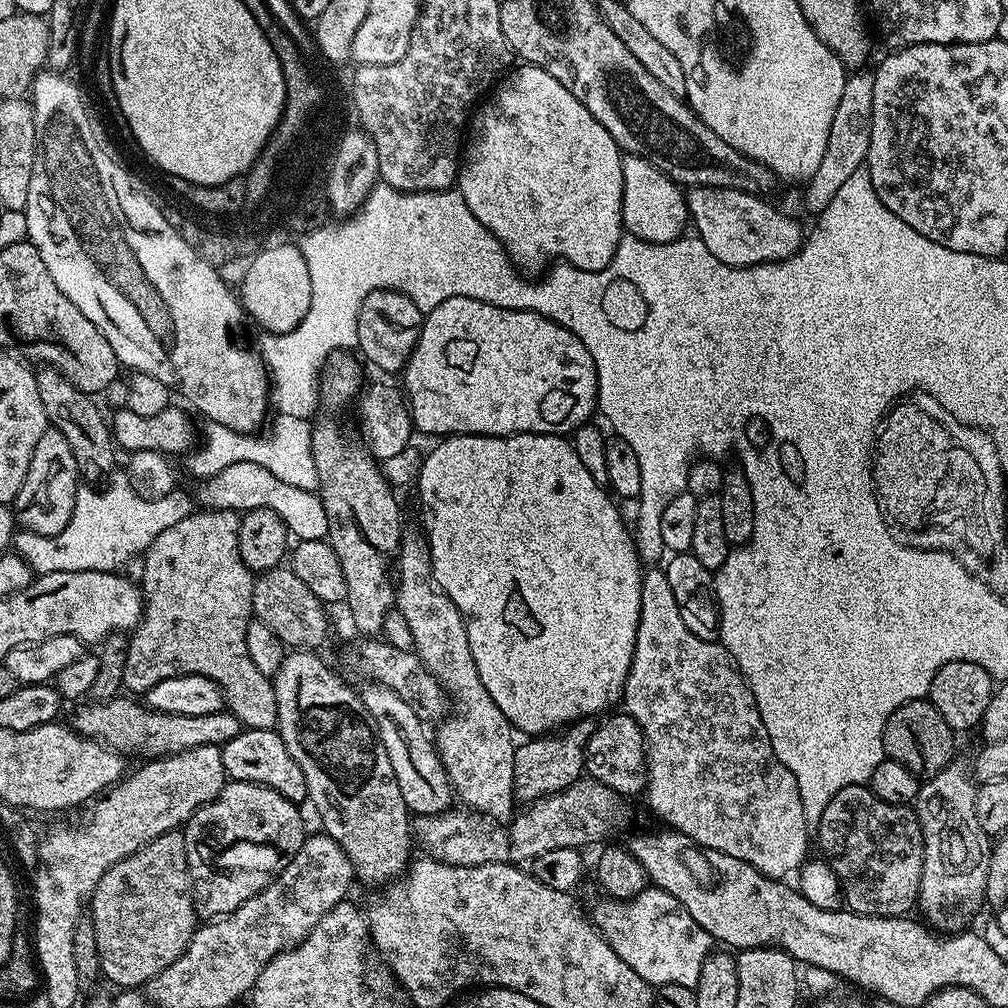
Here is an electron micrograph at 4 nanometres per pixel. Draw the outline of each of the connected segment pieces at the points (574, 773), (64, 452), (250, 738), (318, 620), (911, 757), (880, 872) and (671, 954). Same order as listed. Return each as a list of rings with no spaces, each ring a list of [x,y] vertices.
[[[585,718],[561,727],[551,734],[533,736],[517,743],[516,753],[514,754],[514,770],[512,771],[516,779],[515,799],[517,801],[524,800],[525,805],[530,805],[535,803],[536,800],[544,799],[545,796],[552,796],[556,792],[566,790],[575,780],[581,779],[585,775],[584,745],[594,734],[596,725],[595,719]]]
[[[49,426],[34,446],[30,470],[26,470],[26,482],[22,482],[22,490],[18,490],[14,501],[17,525],[35,536],[57,536],[66,530],[66,522],[70,522],[74,514],[77,487],[78,473],[70,442],[66,442],[62,430]]]
[[[244,728],[237,736],[230,738],[230,742],[222,745],[220,753],[224,775],[229,781],[241,780],[251,784],[261,784],[282,794],[282,798],[291,800],[297,806],[307,801],[306,778],[302,775],[298,762],[290,758],[290,750],[286,750],[286,742],[282,742],[279,732],[271,728],[266,730]]]
[[[291,567],[272,568],[259,573],[252,582],[252,615],[261,620],[289,649],[316,650],[328,636],[326,606],[314,598],[314,590],[298,579]]]
[[[925,698],[911,700],[890,716],[883,731],[883,748],[889,759],[902,762],[908,770],[925,780],[936,776],[953,763],[956,746],[954,739],[956,734],[952,728],[932,702]]]
[[[863,784],[846,786],[838,790],[838,794],[830,798],[830,806],[822,810],[822,818],[815,825],[814,836],[820,839],[823,859],[840,880],[840,895],[847,911],[856,912],[859,916],[890,918],[908,916],[911,908],[917,907],[922,886],[924,839],[915,807],[882,802],[882,798],[872,793],[871,787]]]
[[[655,886],[642,889],[632,900],[600,898],[590,911],[590,919],[614,954],[649,986],[673,984],[695,988],[706,958],[714,951],[712,936],[690,918],[682,902]]]

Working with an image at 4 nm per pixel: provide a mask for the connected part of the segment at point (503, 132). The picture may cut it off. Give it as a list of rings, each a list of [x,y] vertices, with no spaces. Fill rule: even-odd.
[[[521,63],[519,67],[513,67],[491,89],[487,99],[471,113],[470,123],[466,128],[466,139],[462,144],[462,159],[458,164],[459,194],[466,202],[466,206],[470,206],[470,214],[474,214],[474,218],[478,218],[478,222],[482,222],[482,226],[486,226],[486,230],[490,230],[490,234],[494,234],[494,238],[498,238],[498,242],[504,244],[509,258],[521,273],[543,273],[549,267],[550,262],[559,261],[561,258],[576,268],[597,272],[606,267],[614,258],[624,232],[622,162],[620,161],[622,153],[614,142],[614,138],[610,138],[610,134],[602,126],[602,122],[598,122],[598,118],[594,118],[594,114],[590,114],[590,110],[586,110],[586,106],[582,106],[582,102],[578,102],[578,98],[574,98],[574,94],[570,94],[570,90],[566,90],[562,82],[558,82],[558,78],[546,74],[546,70],[533,64]]]

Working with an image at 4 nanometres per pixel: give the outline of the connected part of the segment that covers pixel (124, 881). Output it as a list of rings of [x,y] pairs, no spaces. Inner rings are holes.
[[[183,831],[162,834],[110,866],[92,891],[91,908],[104,980],[113,980],[120,990],[136,990],[162,974],[184,953],[198,927]]]

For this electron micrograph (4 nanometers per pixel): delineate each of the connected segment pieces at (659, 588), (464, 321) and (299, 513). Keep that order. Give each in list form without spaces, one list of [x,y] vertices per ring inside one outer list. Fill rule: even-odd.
[[[659,567],[652,568],[643,573],[640,578],[640,621],[638,622],[638,630],[636,631],[636,641],[634,642],[634,658],[630,666],[630,674],[624,683],[624,694],[622,697],[622,708],[627,715],[633,716],[638,722],[638,726],[644,735],[644,747],[648,758],[648,786],[646,789],[646,797],[648,796],[648,804],[652,807],[652,812],[660,820],[665,820],[669,829],[686,834],[696,844],[701,844],[703,848],[710,850],[718,850],[722,854],[730,854],[730,858],[738,858],[742,862],[746,862],[750,866],[758,869],[766,876],[774,876],[777,878],[788,878],[788,875],[795,873],[797,869],[805,863],[808,855],[808,836],[810,840],[810,825],[806,814],[802,810],[802,798],[798,794],[798,782],[794,778],[794,774],[790,774],[790,770],[786,770],[786,766],[782,766],[782,762],[778,758],[778,754],[774,754],[774,746],[770,746],[770,734],[766,730],[766,726],[762,726],[762,714],[758,714],[758,706],[754,702],[754,694],[750,690],[750,686],[744,680],[744,675],[740,673],[740,667],[732,661],[732,655],[724,649],[724,645],[714,640],[703,640],[702,638],[694,638],[694,634],[690,634],[690,630],[686,630],[686,622],[682,622],[682,618],[678,614],[678,602],[674,602],[674,590],[670,590],[670,582],[666,582],[666,574]]]
[[[446,298],[434,306],[432,312],[423,317],[420,326],[420,340],[414,346],[410,358],[402,369],[402,391],[408,401],[412,416],[412,426],[417,433],[425,432],[435,438],[449,436],[513,436],[519,432],[534,434],[550,434],[564,436],[576,431],[583,424],[593,419],[596,407],[596,363],[590,358],[590,352],[582,346],[582,342],[570,330],[558,326],[553,320],[548,320],[537,312],[527,312],[517,308],[499,308],[486,302],[478,302],[474,298]]]
[[[234,462],[234,466],[226,466],[226,470],[207,477],[201,484],[204,485],[197,490],[195,499],[200,499],[205,509],[221,508],[243,514],[265,508],[274,510],[274,514],[282,518],[289,533],[297,541],[323,540],[328,535],[326,510],[319,495],[316,492],[302,490],[298,486],[290,486],[280,478],[274,478],[274,474],[270,474],[270,470],[266,470],[264,466],[258,466],[258,462]]]

